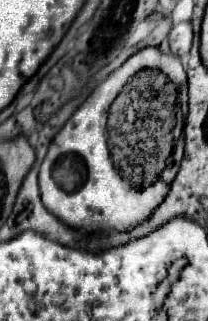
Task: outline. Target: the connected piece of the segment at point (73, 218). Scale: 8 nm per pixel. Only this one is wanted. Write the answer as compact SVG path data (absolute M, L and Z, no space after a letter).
M159 46L139 48L93 88L93 92L71 114L71 118L63 124L63 128L55 134L55 138L49 144L49 150L39 168L41 198L45 208L51 214L65 220L71 228L75 226L83 230L131 230L141 220L145 220L157 204L161 204L163 196L169 190L169 184L173 182L179 170L179 166L165 166L165 170L159 176L159 184L153 182L147 188L133 188L129 180L121 178L121 174L115 170L111 162L105 138L107 110L119 94L119 90L123 88L123 84L143 68L163 70L177 88L183 88L187 82L185 68L179 56L163 52Z

